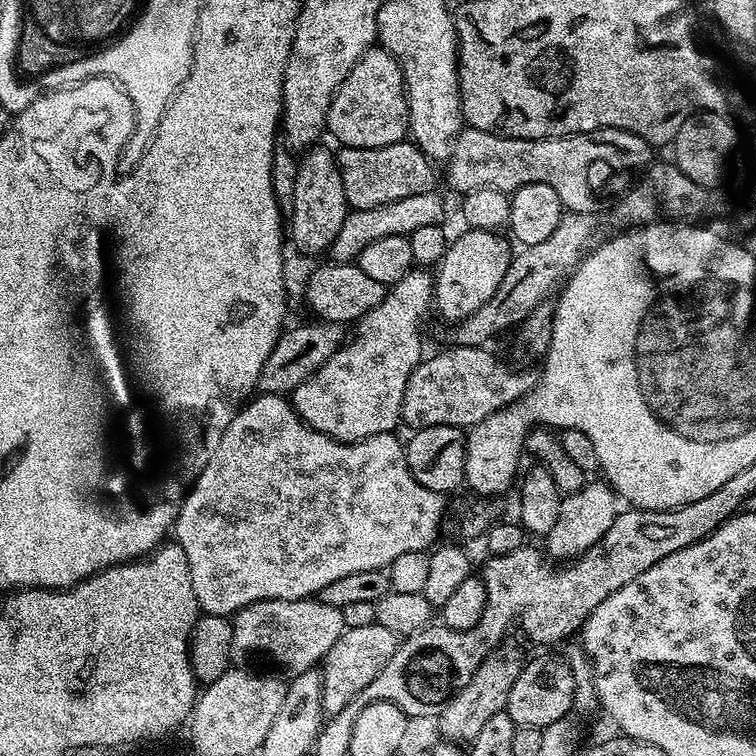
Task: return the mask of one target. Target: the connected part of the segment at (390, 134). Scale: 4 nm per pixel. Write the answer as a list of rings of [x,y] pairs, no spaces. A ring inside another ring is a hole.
[[[368,48],[350,74],[346,74],[330,102],[326,132],[337,140],[337,145],[345,148],[381,148],[401,143],[409,135],[408,100],[404,97],[402,70],[386,49]]]

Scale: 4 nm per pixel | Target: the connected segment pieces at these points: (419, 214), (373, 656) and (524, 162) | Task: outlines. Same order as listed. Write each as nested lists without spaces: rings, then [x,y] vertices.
[[[433,190],[426,194],[410,194],[410,198],[398,198],[398,202],[390,202],[382,206],[374,206],[370,210],[349,211],[347,218],[338,230],[330,249],[330,256],[336,262],[352,262],[361,250],[370,246],[370,242],[378,242],[378,238],[406,236],[422,226],[434,226],[443,221],[444,204],[440,201],[439,191]]]
[[[378,623],[344,629],[338,642],[334,642],[334,646],[330,646],[330,650],[324,655],[319,669],[322,678],[322,706],[328,716],[338,714],[356,695],[366,690],[366,686],[374,682],[374,678],[378,678],[382,666],[386,666],[386,662],[394,658],[397,643],[398,637]]]
[[[463,127],[456,138],[456,148],[452,157],[446,161],[448,168],[448,184],[459,194],[467,194],[478,188],[489,188],[509,194],[522,186],[534,182],[542,182],[546,186],[554,186],[558,198],[570,212],[588,212],[588,203],[592,195],[607,182],[611,176],[619,172],[632,172],[635,168],[643,169],[653,159],[653,145],[638,134],[621,128],[599,128],[593,132],[579,132],[569,136],[555,136],[541,140],[523,140],[509,136],[495,136],[492,132],[483,132],[477,128]]]

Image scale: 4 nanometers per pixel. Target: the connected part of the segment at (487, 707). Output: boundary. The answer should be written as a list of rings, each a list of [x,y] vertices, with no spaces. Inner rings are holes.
[[[489,654],[487,658],[474,670],[470,682],[462,690],[458,690],[446,701],[435,717],[434,723],[440,727],[440,732],[448,742],[471,742],[482,730],[482,725],[493,714],[505,711],[510,698],[510,686],[518,678],[522,667],[522,660],[516,656],[500,656],[501,654]]]

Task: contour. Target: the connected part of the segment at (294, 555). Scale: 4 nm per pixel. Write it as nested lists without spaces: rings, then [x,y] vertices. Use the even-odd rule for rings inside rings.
[[[260,394],[249,399],[237,412],[230,426],[222,430],[222,439],[218,441],[210,462],[206,462],[202,474],[198,474],[188,490],[188,495],[181,502],[180,513],[174,525],[175,543],[180,544],[182,550],[186,550],[186,562],[190,562],[190,582],[194,586],[201,613],[231,617],[254,602],[306,600],[315,597],[322,590],[322,586],[327,586],[338,578],[346,578],[349,574],[358,574],[358,570],[384,570],[390,562],[394,562],[394,558],[410,554],[410,550],[428,552],[441,539],[440,523],[443,522],[444,511],[448,508],[444,501],[447,499],[445,493],[426,490],[426,486],[422,486],[422,482],[418,482],[418,478],[410,474],[408,459],[404,453],[405,445],[398,437],[396,432],[383,432],[353,444],[343,444],[340,440],[332,440],[305,424],[292,409],[291,399],[287,395]]]

